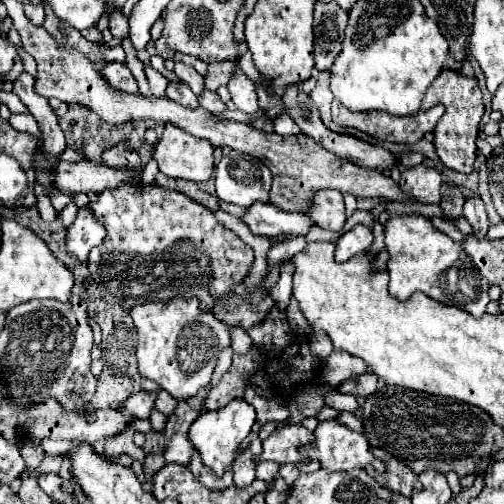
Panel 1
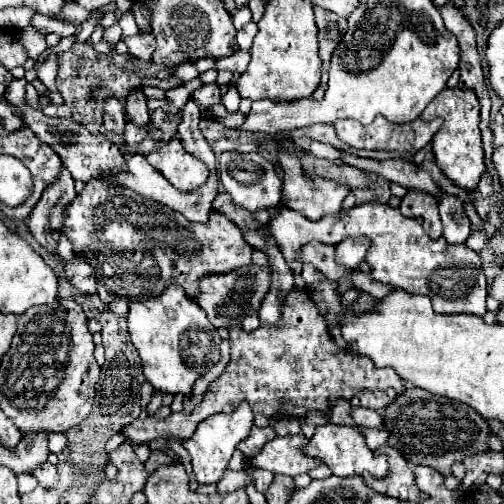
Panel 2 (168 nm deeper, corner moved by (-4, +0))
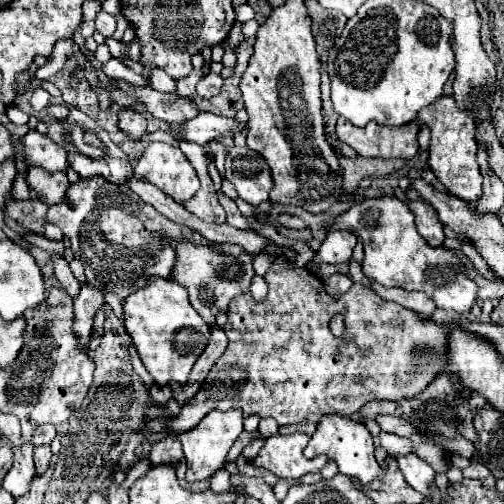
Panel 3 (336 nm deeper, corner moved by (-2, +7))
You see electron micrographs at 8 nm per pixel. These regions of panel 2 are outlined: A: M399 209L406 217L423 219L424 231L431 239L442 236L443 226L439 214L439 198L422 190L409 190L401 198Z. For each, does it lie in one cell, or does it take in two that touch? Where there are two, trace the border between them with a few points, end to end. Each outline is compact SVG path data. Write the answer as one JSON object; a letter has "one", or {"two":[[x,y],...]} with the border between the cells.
{"A":"one"}

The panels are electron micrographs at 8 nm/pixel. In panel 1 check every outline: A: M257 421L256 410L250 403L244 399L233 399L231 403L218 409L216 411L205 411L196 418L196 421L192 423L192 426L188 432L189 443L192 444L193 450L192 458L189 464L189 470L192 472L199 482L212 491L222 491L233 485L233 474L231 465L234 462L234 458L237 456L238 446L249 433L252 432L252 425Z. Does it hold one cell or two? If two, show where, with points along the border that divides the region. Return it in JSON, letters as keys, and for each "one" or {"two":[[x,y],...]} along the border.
{"A":{"two":[[196,451],[196,455],[201,463],[214,473],[220,475],[229,469]]}}

